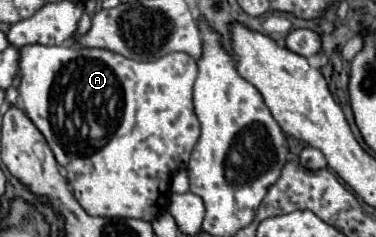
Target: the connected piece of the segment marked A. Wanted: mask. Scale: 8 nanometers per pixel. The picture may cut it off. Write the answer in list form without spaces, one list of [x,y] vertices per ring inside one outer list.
[[[30,45],[30,47],[22,47],[22,57],[20,57],[20,73],[22,73],[22,83],[20,83],[20,107],[24,109],[24,113],[30,117],[30,121],[38,127],[38,131],[44,135],[46,143],[50,145],[50,149],[54,151],[54,157],[58,161],[60,167],[66,169],[68,181],[72,183],[74,189],[74,197],[76,201],[84,207],[84,211],[88,215],[100,215],[100,217],[136,217],[136,219],[144,219],[144,221],[152,221],[154,217],[158,217],[162,211],[166,211],[168,207],[168,195],[170,195],[170,179],[174,175],[174,171],[178,171],[180,167],[188,165],[188,157],[200,137],[200,123],[194,115],[194,105],[192,105],[192,87],[198,75],[198,67],[196,61],[186,55],[186,53],[168,53],[156,61],[134,61],[128,59],[124,55],[118,55],[114,51],[108,49],[88,49],[88,47],[80,47],[80,49],[72,49],[72,47],[62,47],[62,45],[54,45],[54,47],[46,47],[46,45]]]

